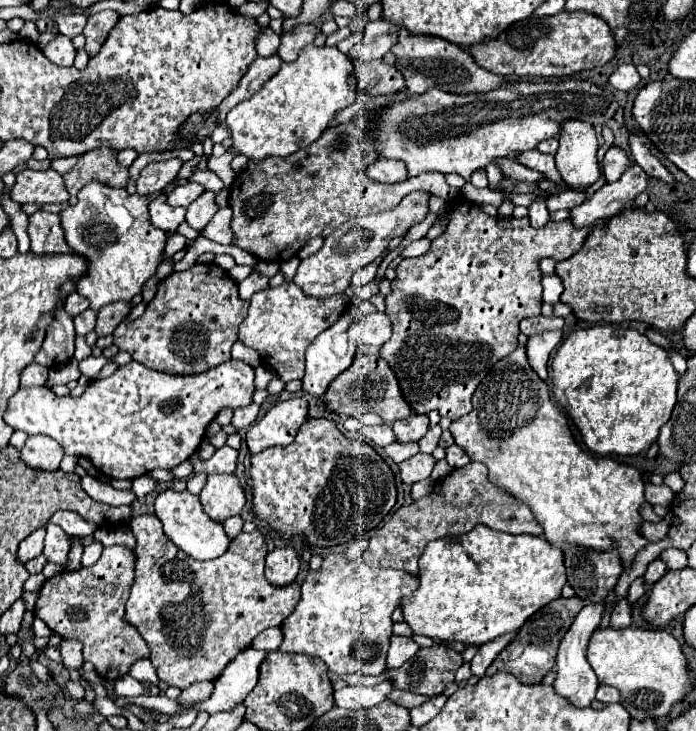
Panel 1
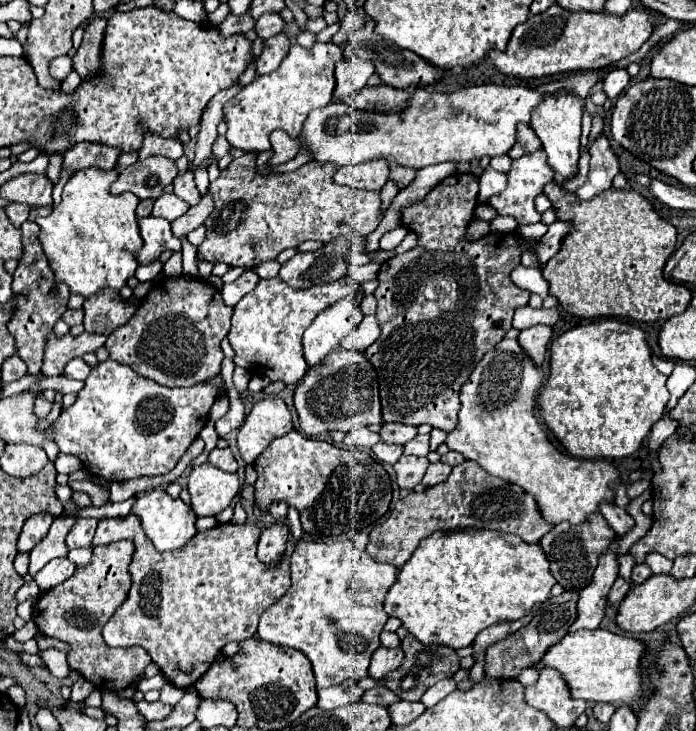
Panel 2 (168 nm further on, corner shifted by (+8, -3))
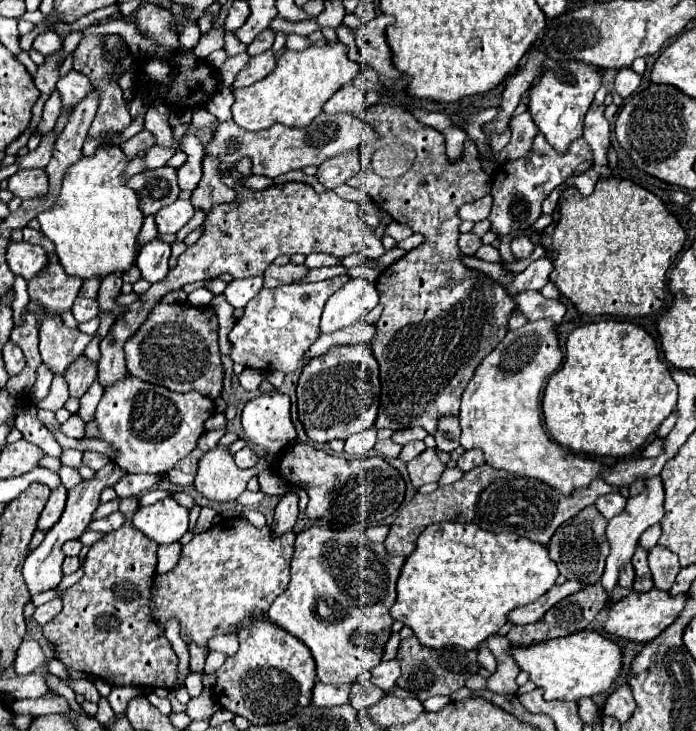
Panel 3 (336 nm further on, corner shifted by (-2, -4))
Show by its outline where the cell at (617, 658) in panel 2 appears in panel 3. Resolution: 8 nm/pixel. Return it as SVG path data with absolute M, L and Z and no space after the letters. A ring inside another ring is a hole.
M588 629L528 647L510 647L508 653L516 661L518 669L526 671L530 675L530 681L544 691L546 701L578 701L582 697L606 693L622 669L620 647L614 641Z

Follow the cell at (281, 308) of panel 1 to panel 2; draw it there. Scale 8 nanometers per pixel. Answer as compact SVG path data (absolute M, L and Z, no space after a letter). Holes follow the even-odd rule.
M346 276L334 284L322 284L322 286L314 286L314 288L306 288L306 290L292 290L280 278L260 280L258 288L250 296L244 296L236 304L234 314L232 314L232 328L230 328L228 340L236 352L234 364L250 370L250 374L264 374L270 380L280 380L284 384L298 384L308 370L306 362L302 360L302 334L304 334L304 330L312 324L312 320L324 308L328 308L330 304L336 304L338 300L342 300L348 294L354 294L356 290L358 290L358 284L350 276Z

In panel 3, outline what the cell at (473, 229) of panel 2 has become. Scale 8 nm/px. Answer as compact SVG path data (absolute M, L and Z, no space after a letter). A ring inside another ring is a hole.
M464 233L464 235L460 235L460 239L458 239L458 249L460 249L464 255L474 255L480 245L482 245L482 243L480 243L480 237L476 237L474 233Z

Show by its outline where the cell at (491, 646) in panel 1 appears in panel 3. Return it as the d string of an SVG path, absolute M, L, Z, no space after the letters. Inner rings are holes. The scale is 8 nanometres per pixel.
M568 579L564 585L554 585L552 589L548 589L542 597L538 597L536 601L520 607L520 609L514 609L510 615L508 615L508 621L512 621L514 625L528 625L528 623L536 623L544 617L544 613L556 605L560 599L580 591L584 587L584 583L580 581L574 581L574 579Z

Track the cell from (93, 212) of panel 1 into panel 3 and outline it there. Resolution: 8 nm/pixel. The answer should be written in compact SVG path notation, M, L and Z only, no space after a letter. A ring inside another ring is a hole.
M190 123L173 128L173 144L170 148L154 145L144 157L128 159L124 151L114 147L98 147L92 157L82 155L74 165L66 169L58 201L52 209L40 213L36 219L42 233L56 245L60 265L68 275L90 279L92 275L106 277L108 273L124 273L134 265L136 259L136 237L140 233L144 215L138 209L136 193L124 183L133 175L148 169L166 165L178 149L180 138Z

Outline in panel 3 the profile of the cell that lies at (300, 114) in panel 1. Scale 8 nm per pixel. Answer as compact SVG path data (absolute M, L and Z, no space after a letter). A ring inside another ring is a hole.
M341 42L310 45L304 51L284 51L276 59L276 69L262 81L242 89L234 89L232 119L248 131L270 129L274 123L286 127L304 127L322 113L324 101L338 89L348 85L360 72L361 66L348 57L348 47Z

